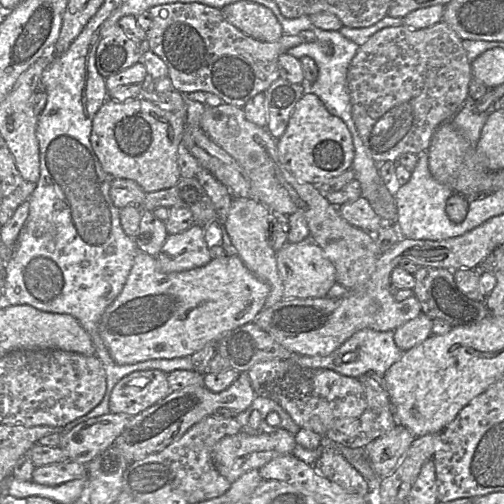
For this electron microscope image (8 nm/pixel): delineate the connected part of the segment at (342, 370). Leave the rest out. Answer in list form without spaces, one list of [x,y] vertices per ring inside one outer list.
[[[363,329],[355,333],[329,356],[296,355],[290,359],[299,366],[308,369],[328,369],[340,375],[358,378],[367,373],[384,376],[385,372],[403,355],[394,341],[394,331],[375,331]]]

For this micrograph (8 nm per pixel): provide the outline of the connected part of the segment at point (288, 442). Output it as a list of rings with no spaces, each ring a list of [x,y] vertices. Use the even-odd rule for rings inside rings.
[[[285,429],[258,436],[240,432],[221,439],[214,448],[213,459],[218,472],[232,484],[244,473],[254,469],[258,470],[276,457],[291,454],[295,446],[295,435]]]

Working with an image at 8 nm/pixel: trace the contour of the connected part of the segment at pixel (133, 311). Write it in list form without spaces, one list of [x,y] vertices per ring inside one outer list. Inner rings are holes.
[[[136,247],[134,264],[118,297],[107,307],[98,325],[99,335],[118,365],[154,359],[190,357],[226,333],[251,323],[266,306],[270,287],[252,274],[238,255],[212,259],[205,266],[173,273],[161,272],[155,258]]]

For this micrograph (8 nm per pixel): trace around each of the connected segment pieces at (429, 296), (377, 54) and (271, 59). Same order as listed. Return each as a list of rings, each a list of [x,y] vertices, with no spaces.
[[[418,267],[413,276],[414,296],[419,301],[422,312],[431,320],[442,319],[452,327],[473,326],[491,315],[485,301],[470,299],[458,289],[454,271],[445,268]]]
[[[441,21],[422,29],[405,25],[384,28],[359,46],[348,68],[347,87],[352,119],[375,163],[397,162],[403,153],[419,154],[427,150],[436,128],[451,120],[469,97],[472,72],[462,41],[453,29]]]
[[[198,2],[172,3],[153,6],[149,9],[152,26],[147,32],[146,46],[158,55],[169,70],[173,88],[182,94],[195,91],[211,93],[223,103],[243,108],[258,93],[263,93],[279,75],[279,56],[287,50],[306,42],[314,42],[316,36],[312,31],[301,31],[299,35],[283,34],[274,42],[264,42],[245,34],[229,23],[220,9]]]

